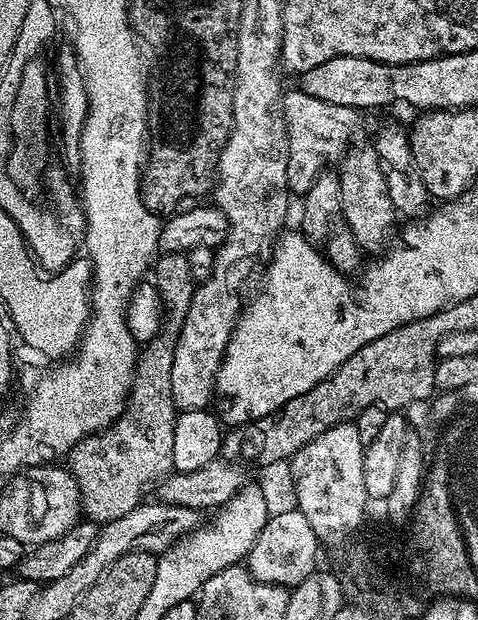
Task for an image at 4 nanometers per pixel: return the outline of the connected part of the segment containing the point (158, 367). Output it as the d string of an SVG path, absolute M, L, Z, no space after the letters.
M164 252L154 263L154 283L166 307L166 330L143 347L136 359L135 377L128 391L127 406L105 430L83 438L67 455L66 466L80 485L80 508L89 522L103 524L134 512L144 501L144 493L173 473L174 426L177 409L170 388L170 371L174 369L176 335L194 296L197 283L190 276L187 253Z

